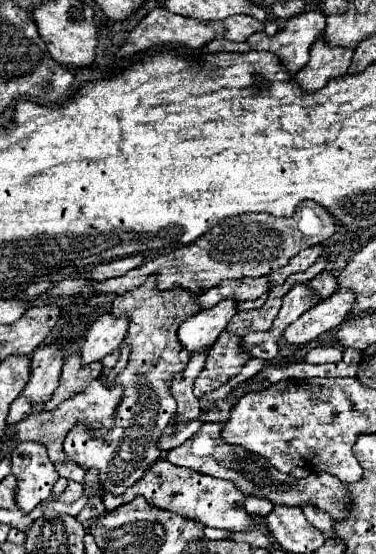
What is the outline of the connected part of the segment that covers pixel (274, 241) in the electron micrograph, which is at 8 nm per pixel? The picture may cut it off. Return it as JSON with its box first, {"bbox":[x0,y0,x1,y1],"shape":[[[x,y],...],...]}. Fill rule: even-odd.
{"bbox":[49,202,337,296],"shape":[[[303,202],[297,206],[295,216],[291,218],[275,218],[267,214],[243,214],[231,220],[223,220],[223,224],[217,224],[207,234],[197,238],[193,244],[181,246],[173,250],[171,254],[159,256],[157,260],[145,262],[143,266],[127,272],[121,278],[111,280],[83,280],[83,278],[65,278],[49,290],[49,296],[93,296],[93,294],[125,294],[133,288],[139,288],[151,274],[157,278],[159,290],[171,290],[171,288],[183,288],[189,292],[205,292],[213,286],[217,286],[221,280],[241,280],[241,278],[261,278],[267,276],[271,270],[283,268],[295,254],[301,250],[325,242],[329,236],[333,236],[337,230],[335,218],[327,212],[327,208],[321,208],[315,202]]]}

